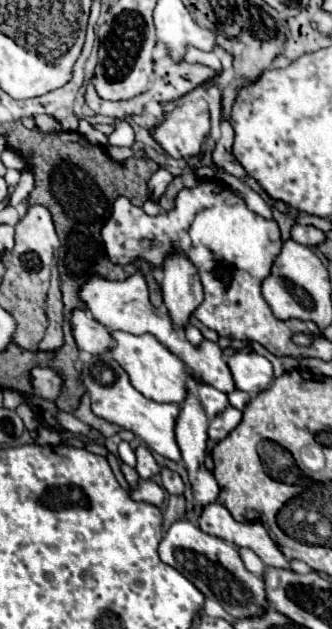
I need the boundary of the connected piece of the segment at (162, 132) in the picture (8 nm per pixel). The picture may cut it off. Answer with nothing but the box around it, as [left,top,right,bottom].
[150,96,210,158]

